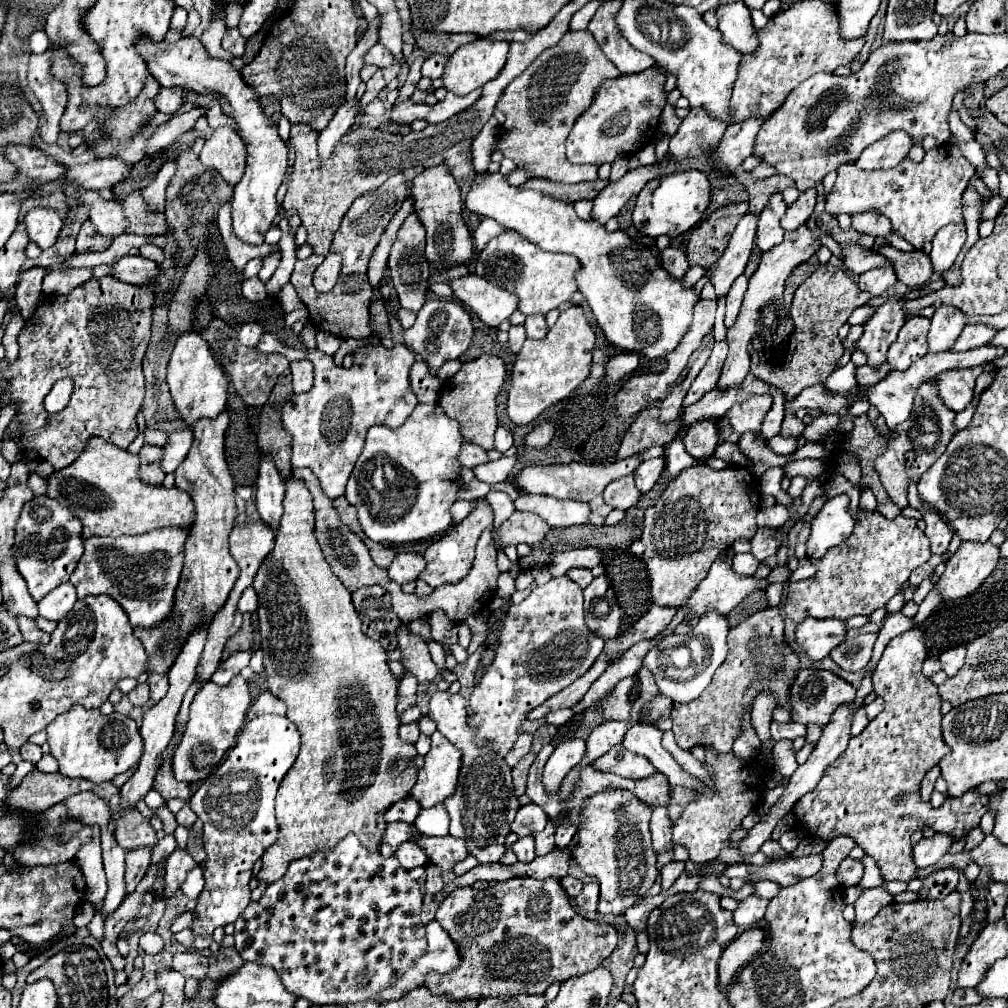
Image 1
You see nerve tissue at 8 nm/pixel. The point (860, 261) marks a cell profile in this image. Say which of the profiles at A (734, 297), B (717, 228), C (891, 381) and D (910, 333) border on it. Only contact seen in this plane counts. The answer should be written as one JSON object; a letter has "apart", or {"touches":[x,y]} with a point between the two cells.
{"A":"apart","B":"apart","C":"apart","D":"apart"}

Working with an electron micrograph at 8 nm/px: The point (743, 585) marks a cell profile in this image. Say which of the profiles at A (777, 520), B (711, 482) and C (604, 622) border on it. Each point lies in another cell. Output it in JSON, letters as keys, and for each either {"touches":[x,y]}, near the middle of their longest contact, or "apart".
{"A":"apart","B":{"touches":[706,576]},"C":"apart"}

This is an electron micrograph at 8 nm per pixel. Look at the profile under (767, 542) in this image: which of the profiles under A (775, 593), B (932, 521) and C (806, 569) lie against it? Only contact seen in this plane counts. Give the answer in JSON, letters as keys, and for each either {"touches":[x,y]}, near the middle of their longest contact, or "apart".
{"A":"apart","B":"apart","C":"apart"}

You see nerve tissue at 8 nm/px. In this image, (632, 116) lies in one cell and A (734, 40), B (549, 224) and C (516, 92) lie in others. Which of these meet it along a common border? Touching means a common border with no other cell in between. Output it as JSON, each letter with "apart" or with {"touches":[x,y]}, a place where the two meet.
{"A":"apart","B":"apart","C":{"touches":[578,118]}}

